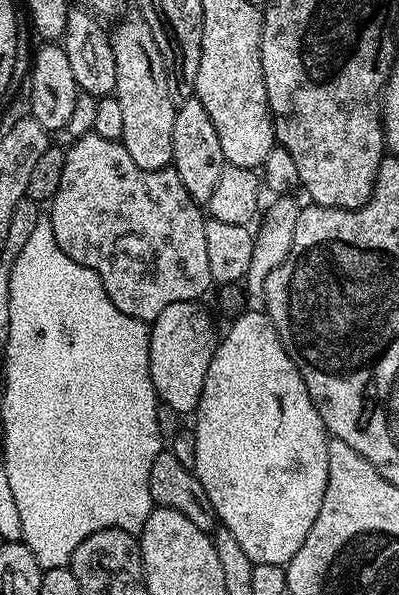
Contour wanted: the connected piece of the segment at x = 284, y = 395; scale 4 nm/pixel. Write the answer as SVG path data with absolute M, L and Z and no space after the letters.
M245 310L235 317L232 329L223 333L216 345L200 404L194 411L194 469L202 490L214 506L216 519L246 550L253 564L287 565L298 554L298 546L306 542L318 509L322 507L322 494L326 494L328 477L328 431L316 409L316 403L302 382L298 366L286 354L278 338L272 319L263 310Z

